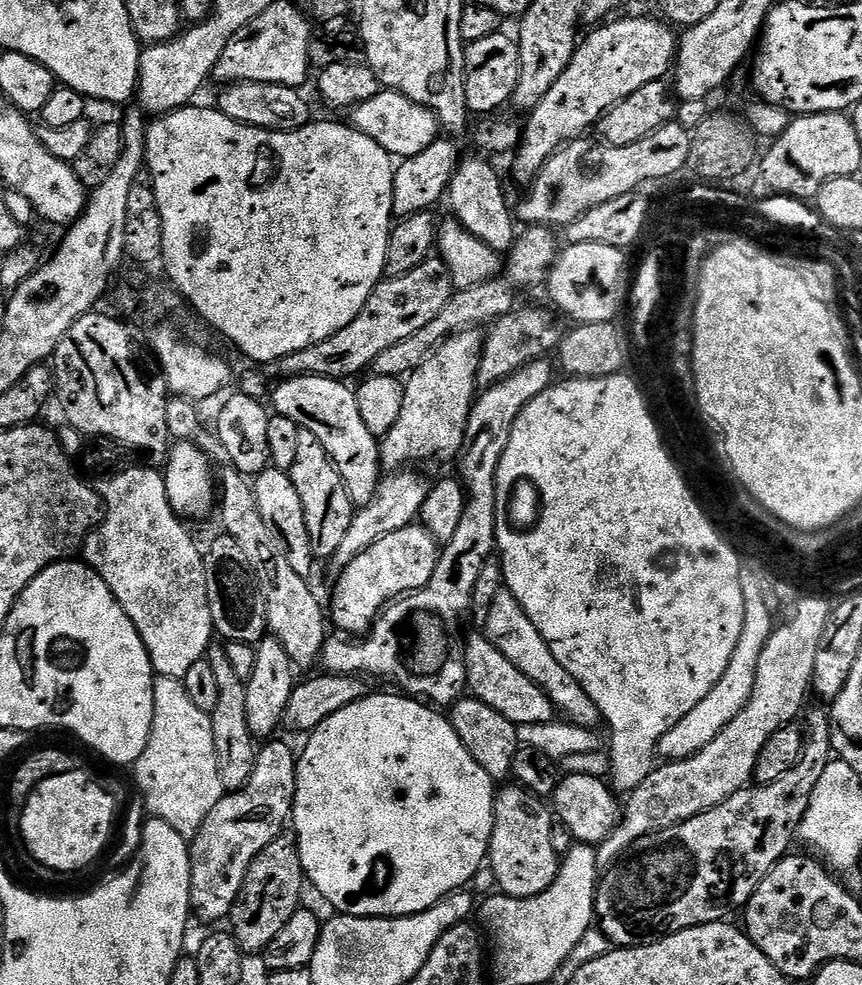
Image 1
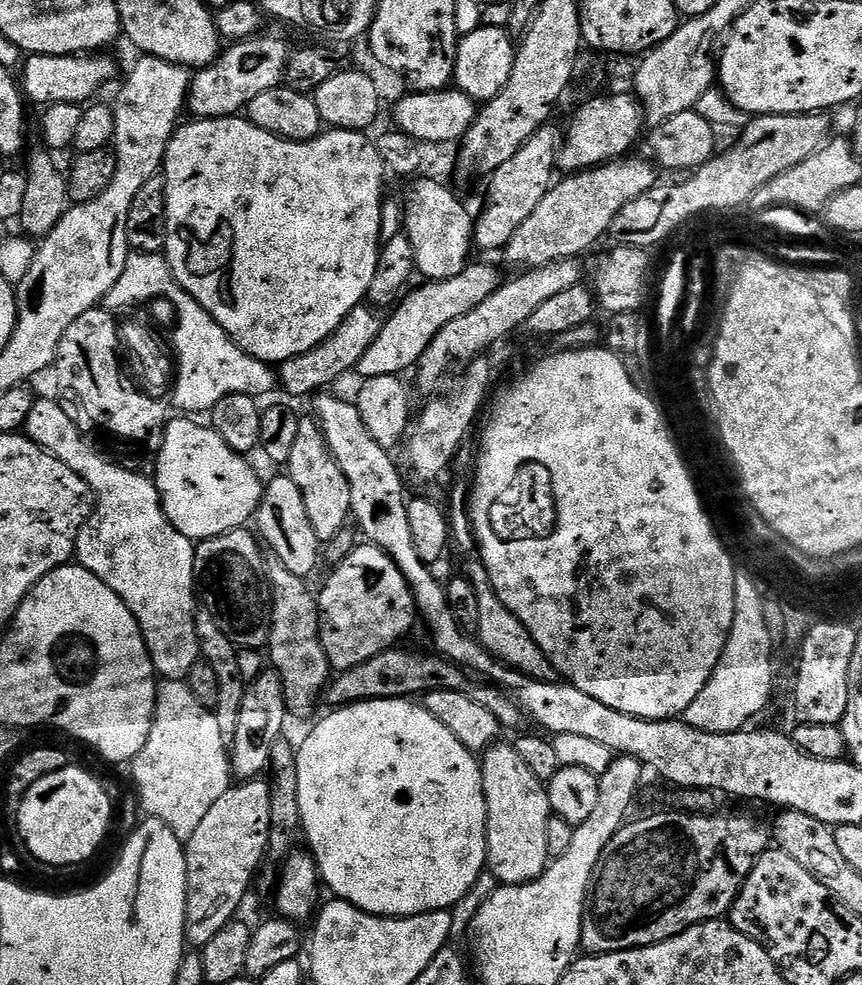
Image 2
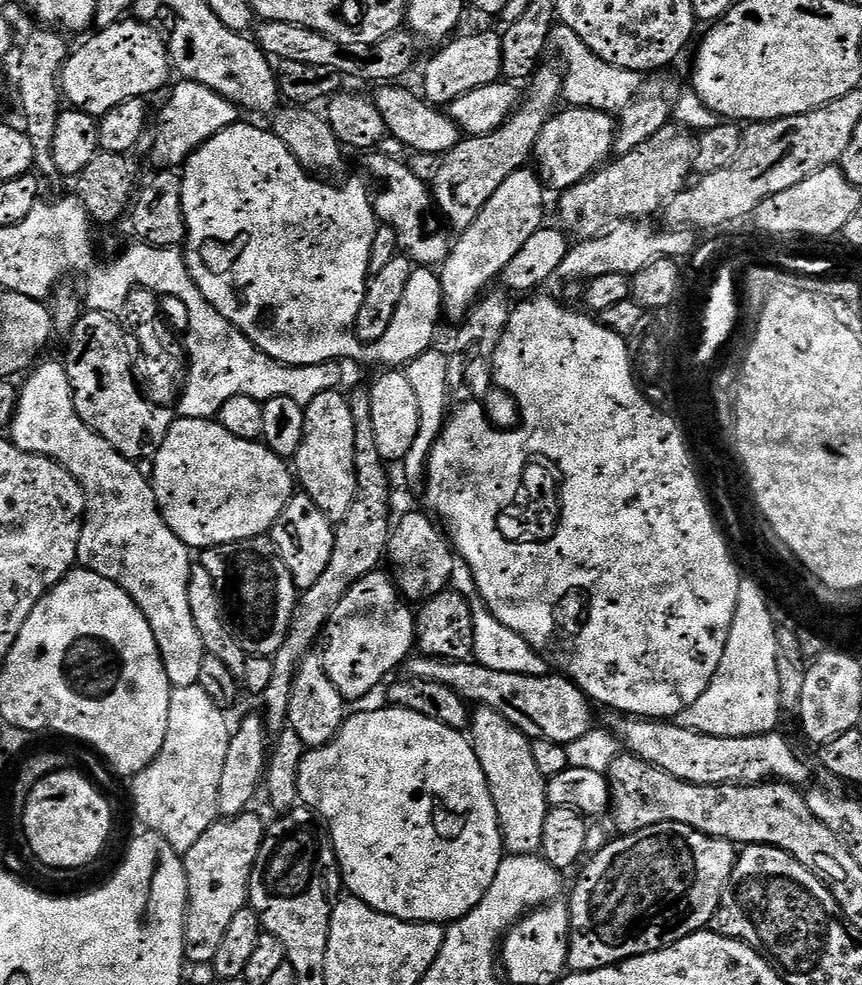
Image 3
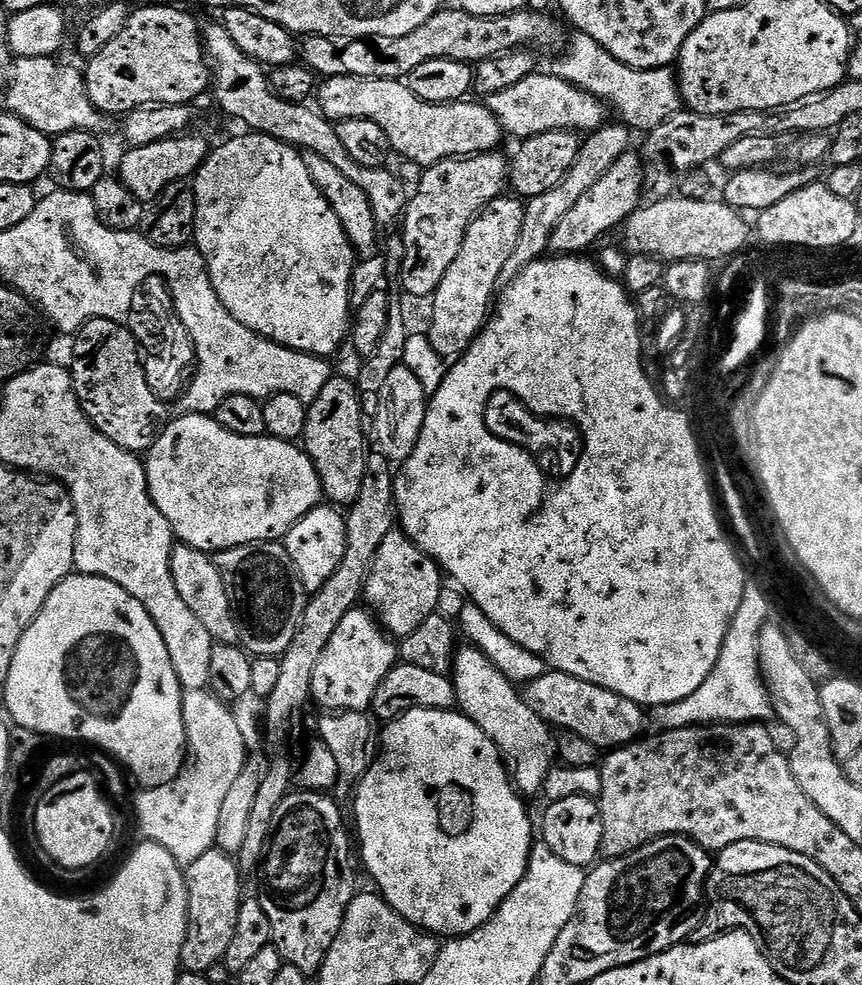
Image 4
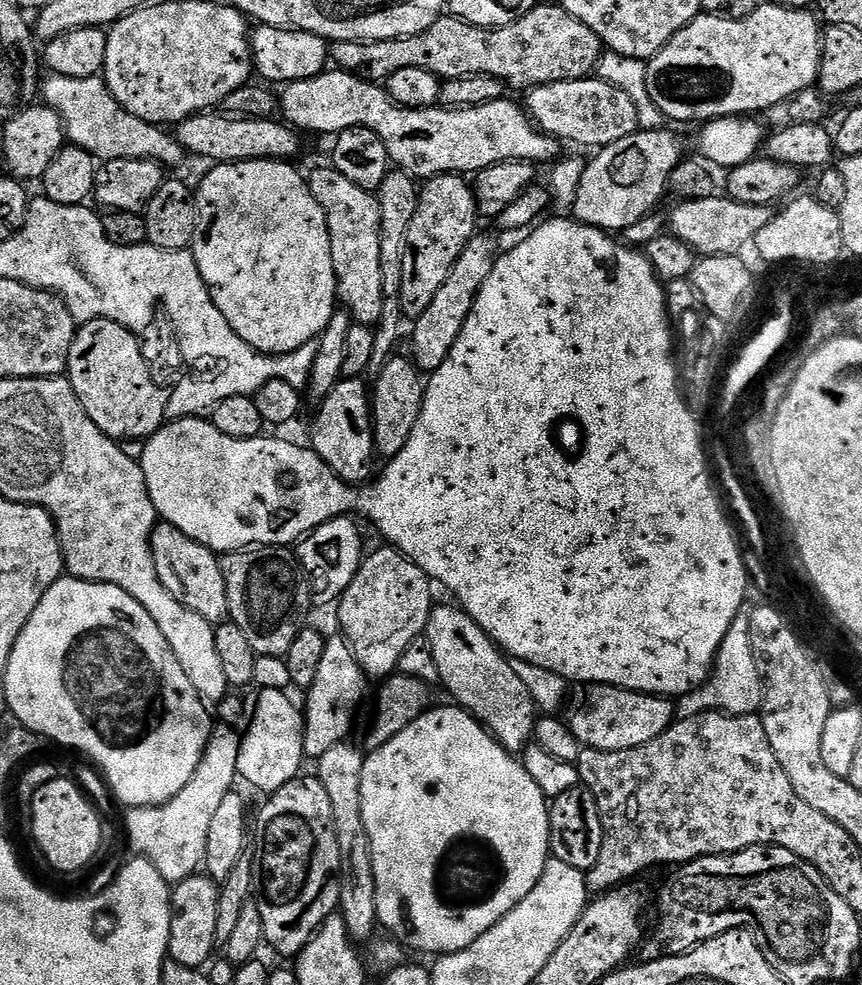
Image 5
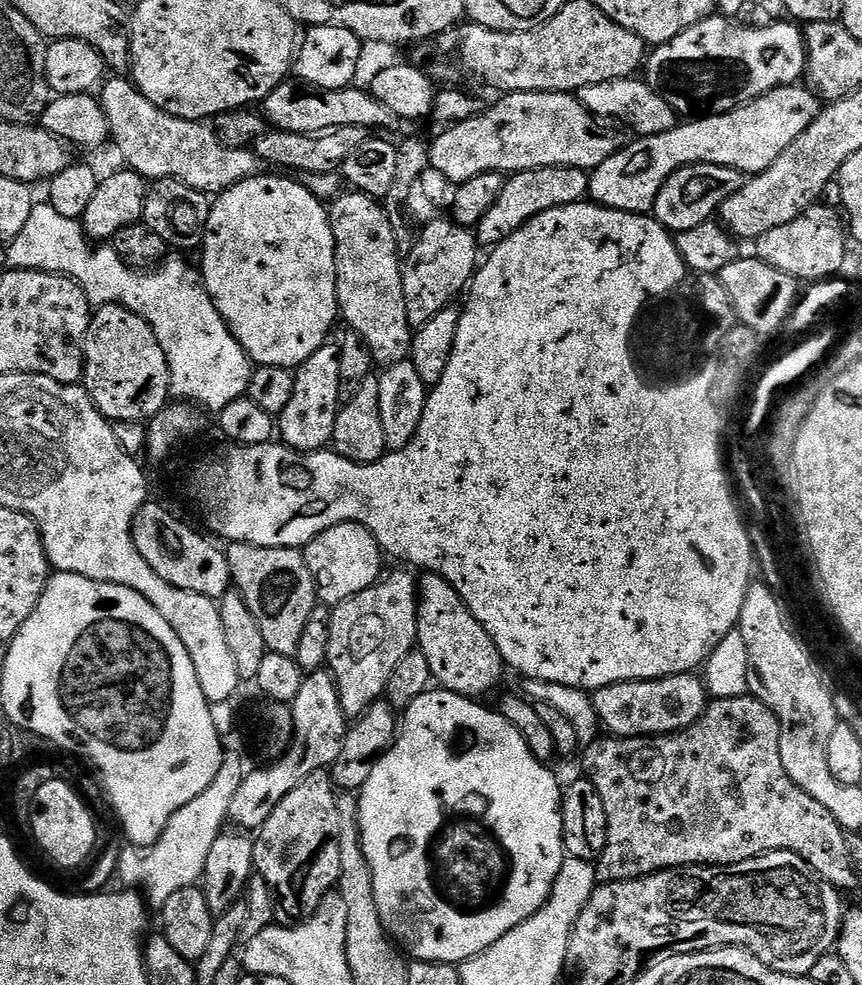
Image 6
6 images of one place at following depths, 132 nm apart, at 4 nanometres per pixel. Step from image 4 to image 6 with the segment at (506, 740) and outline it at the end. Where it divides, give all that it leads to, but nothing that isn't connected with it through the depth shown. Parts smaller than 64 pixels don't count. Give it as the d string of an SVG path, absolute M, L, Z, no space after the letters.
M424 572L418 580L416 598L416 643L418 650L422 654L426 654L426 658L430 662L433 681L445 692L456 692L459 696L469 698L484 698L480 696L494 691L499 686L504 672L506 673L506 665L500 659L498 646L494 646L490 634L486 634L486 630L482 630L478 618L474 618L474 614L470 614L466 602L462 602L462 598L458 594L458 590L454 590L454 586L450 586L450 582L446 582L446 578L433 572Z

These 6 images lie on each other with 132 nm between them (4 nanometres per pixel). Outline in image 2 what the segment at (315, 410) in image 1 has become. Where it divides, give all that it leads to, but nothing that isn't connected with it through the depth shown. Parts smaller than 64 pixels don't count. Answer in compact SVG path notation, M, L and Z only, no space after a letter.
M322 394L316 399L315 417L323 430L327 444L338 462L339 468L346 476L350 486L351 517L357 520L364 538L378 546L391 558L402 576L406 578L415 600L417 615L424 623L428 616L449 614L447 589L436 580L433 569L418 558L414 547L414 538L410 529L408 500L404 496L402 476L392 460L393 456L371 437L355 403L344 401L332 394Z

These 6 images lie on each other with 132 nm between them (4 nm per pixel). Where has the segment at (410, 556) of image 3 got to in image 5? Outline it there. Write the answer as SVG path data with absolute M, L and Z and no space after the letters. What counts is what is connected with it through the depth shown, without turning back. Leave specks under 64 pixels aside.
M383 546L377 552L369 551L364 559L360 561L360 569L358 574L354 574L354 582L350 582L350 586L344 591L344 595L338 601L338 609L340 608L340 624L342 635L352 648L352 652L358 658L360 669L364 671L365 677L376 679L376 682L383 681L385 678L390 677L399 669L400 659L406 650L406 646L410 646L410 642L414 642L418 637L425 635L428 627L428 619L434 607L434 599L432 600L432 588L434 589L433 581L428 579L428 575L414 562L410 562L410 558L406 558L399 550L391 546Z

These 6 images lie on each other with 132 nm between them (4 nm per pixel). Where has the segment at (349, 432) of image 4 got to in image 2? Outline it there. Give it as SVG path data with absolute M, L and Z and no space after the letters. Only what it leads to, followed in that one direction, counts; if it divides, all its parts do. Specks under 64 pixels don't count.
M301 419L298 439L294 441L286 474L294 482L294 486L302 490L302 502L306 502L306 514L310 514L310 526L314 526L314 534L318 539L321 542L331 542L339 537L344 532L344 523L349 522L352 515L350 486L315 419Z

